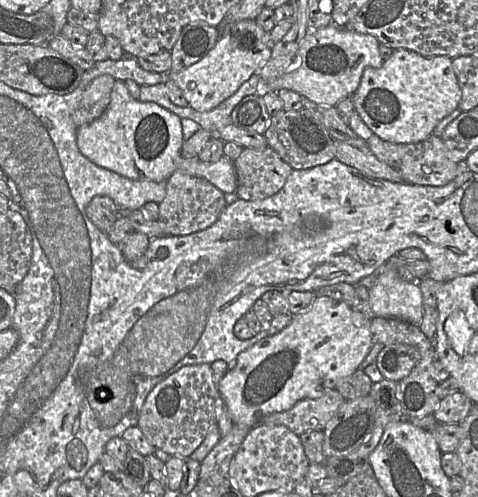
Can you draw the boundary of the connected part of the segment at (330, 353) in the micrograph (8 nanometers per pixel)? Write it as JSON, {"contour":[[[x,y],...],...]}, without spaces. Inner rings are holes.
{"contour":[[[317,296],[311,306],[308,309],[300,311],[298,314],[294,315],[291,322],[282,331],[272,336],[265,337],[247,350],[240,352],[233,367],[227,371],[226,375],[218,383],[217,388],[219,394],[228,409],[233,423],[238,425],[246,425],[247,427],[254,427],[258,424],[261,424],[263,419],[272,413],[289,410],[298,401],[303,399],[319,398],[327,390],[335,389],[337,383],[341,379],[352,375],[357,369],[359,369],[360,364],[370,352],[374,343],[370,324],[371,320],[369,320],[362,313],[355,312],[346,303],[335,301],[332,298],[326,296]]]}

